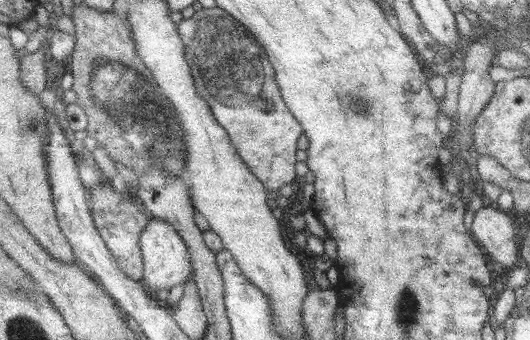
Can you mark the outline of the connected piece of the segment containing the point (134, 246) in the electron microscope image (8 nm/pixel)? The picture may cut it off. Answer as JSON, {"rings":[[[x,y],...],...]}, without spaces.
{"rings":[[[109,181],[100,184],[97,189],[91,189],[90,193],[96,227],[102,233],[102,237],[106,240],[113,256],[118,260],[121,271],[127,273],[131,279],[143,282],[145,264],[140,240],[153,215],[132,194],[115,192]]]}

